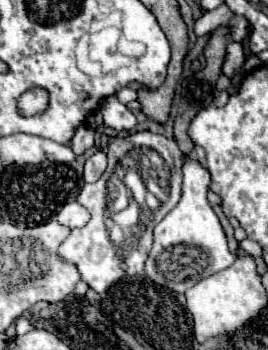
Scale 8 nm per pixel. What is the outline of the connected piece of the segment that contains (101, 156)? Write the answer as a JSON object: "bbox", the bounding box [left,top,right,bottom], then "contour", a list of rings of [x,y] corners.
{"bbox":[83,151,107,183],"contour":[[[97,151],[93,157],[85,161],[85,171],[83,171],[85,183],[95,183],[103,175],[105,167],[107,167],[107,155],[103,151]]]}

